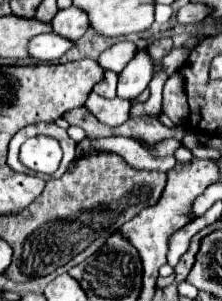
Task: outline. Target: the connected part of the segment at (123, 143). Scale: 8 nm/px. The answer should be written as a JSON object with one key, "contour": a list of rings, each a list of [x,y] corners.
{"contour":[[[109,137],[97,140],[85,139],[83,143],[77,145],[77,157],[89,153],[90,150],[104,150],[121,153],[129,165],[133,165],[135,169],[149,169],[149,171],[163,171],[167,173],[173,163],[177,161],[175,155],[167,155],[167,157],[157,157],[151,151],[147,151],[145,147],[141,147],[137,141],[127,139],[127,137]]]}

